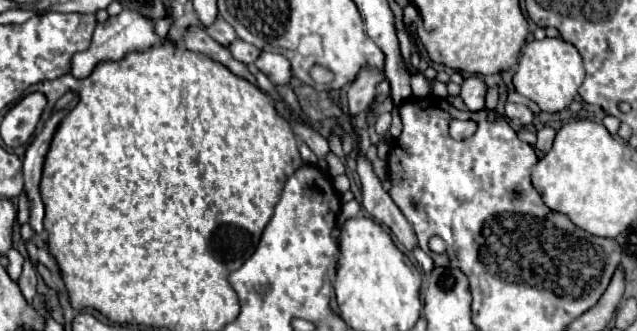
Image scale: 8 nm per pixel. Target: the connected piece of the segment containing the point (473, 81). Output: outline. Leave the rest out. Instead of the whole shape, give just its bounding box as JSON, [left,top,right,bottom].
[461,76,487,112]

